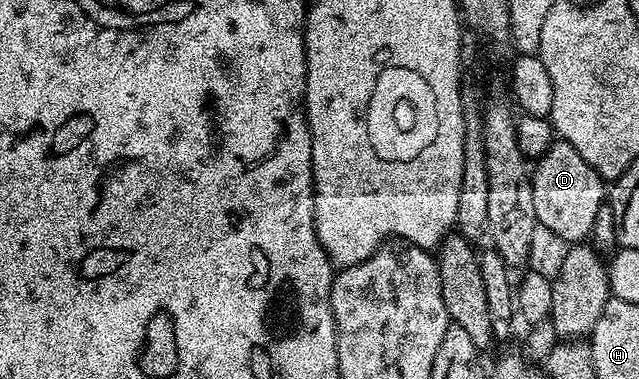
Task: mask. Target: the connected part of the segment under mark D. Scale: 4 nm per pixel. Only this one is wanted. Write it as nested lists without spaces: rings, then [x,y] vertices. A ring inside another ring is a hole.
[[[556,141],[534,164],[529,178],[532,185],[533,206],[536,209],[538,226],[552,230],[553,233],[557,233],[558,237],[563,237],[570,245],[579,245],[590,240],[593,221],[597,221],[597,213],[605,202],[605,181],[593,170],[589,161],[585,161],[581,157],[581,153],[577,153],[577,149],[573,149],[573,145]]]

